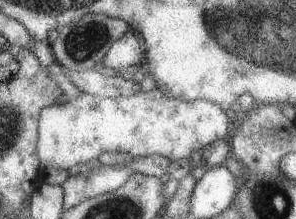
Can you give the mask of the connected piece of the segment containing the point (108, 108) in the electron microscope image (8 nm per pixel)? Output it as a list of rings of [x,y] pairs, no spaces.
[[[159,88],[149,92],[139,92],[132,96],[115,96],[112,98],[97,98],[93,94],[83,94],[73,98],[65,105],[50,105],[43,110],[40,117],[40,140],[38,154],[45,169],[71,169],[73,165],[83,163],[93,158],[98,159],[105,151],[129,153],[131,157],[163,155],[171,162],[190,158],[198,149],[214,141],[228,137],[232,132],[232,124],[225,110],[209,100],[187,101],[164,94]]]

